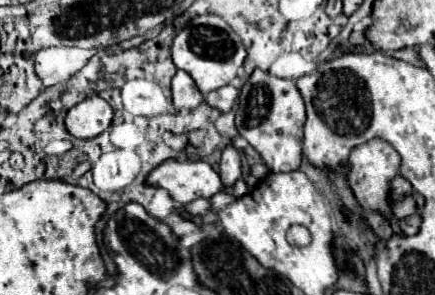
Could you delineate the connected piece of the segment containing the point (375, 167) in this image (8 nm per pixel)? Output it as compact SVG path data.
M373 139L373 141L369 141L361 147L355 147L351 157L349 157L349 163L351 163L349 187L351 187L353 195L357 197L357 201L363 209L377 209L377 211L383 211L383 213L393 213L397 219L415 213L417 207L415 207L413 197L407 197L401 203L391 203L391 199L389 199L389 181L397 175L401 157L387 141Z

